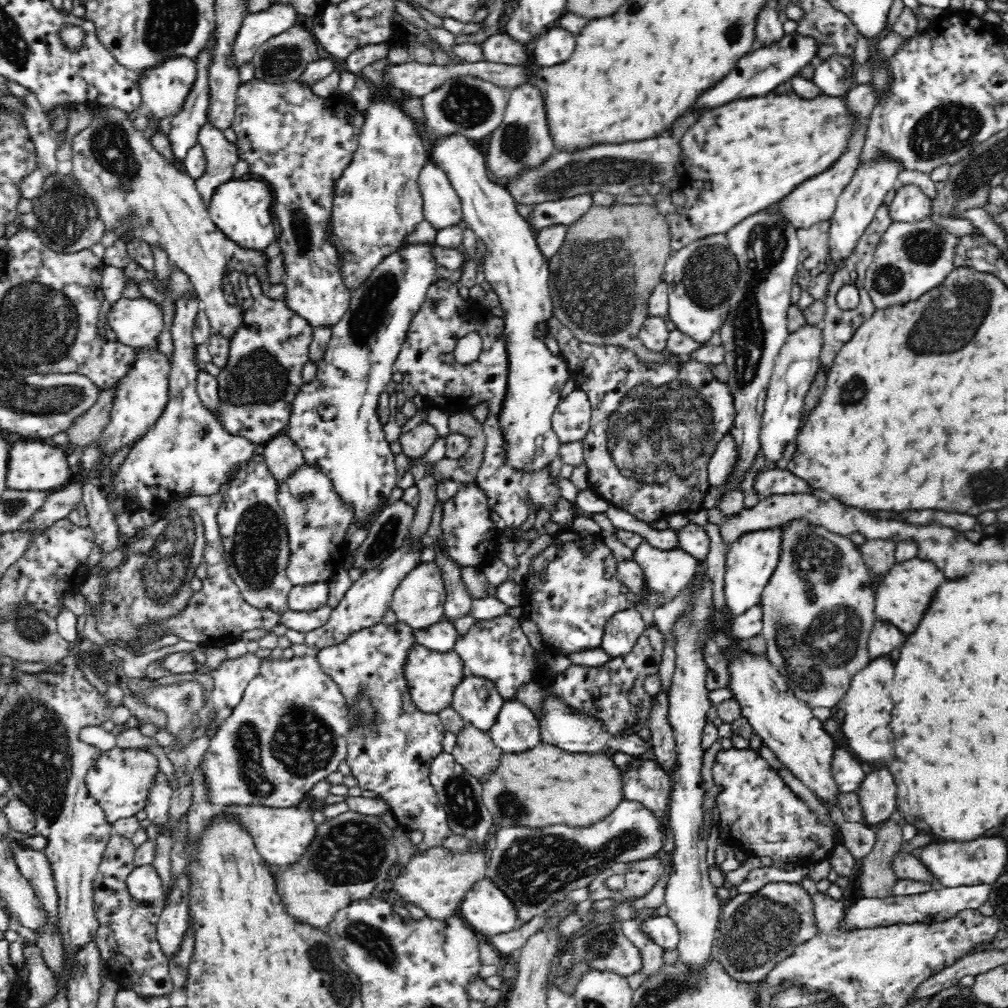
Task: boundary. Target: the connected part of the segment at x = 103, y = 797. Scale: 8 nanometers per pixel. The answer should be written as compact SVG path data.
M117 747L103 752L98 762L88 771L85 781L91 797L95 798L102 808L106 822L112 826L122 818L134 817L138 812L145 810L148 796L154 784L158 782L160 774L160 760L156 754Z

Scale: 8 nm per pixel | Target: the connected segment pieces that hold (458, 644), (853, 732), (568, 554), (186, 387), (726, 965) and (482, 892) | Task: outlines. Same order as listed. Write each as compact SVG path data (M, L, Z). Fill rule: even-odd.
M507 614L495 616L490 620L477 620L464 634L458 631L453 644L453 651L460 657L464 670L472 675L492 678L504 699L514 698L516 688L532 682L533 650L531 638L522 630L520 620Z
M878 658L876 662L870 662L864 670L860 670L853 676L849 690L844 694L840 703L841 709L846 712L844 720L841 721L841 729L846 735L848 746L856 753L857 758L873 765L892 762L894 758L894 740L888 728L890 710L892 710L894 700L890 698L890 692L886 692L890 690L890 686L884 686L884 680L888 680L892 674L894 674L892 658L888 660Z
M567 532L554 539L536 556L530 558L529 571L523 582L522 604L524 618L532 619L537 626L539 640L545 649L570 657L602 647L606 622L613 614L634 606L620 593L621 582L615 578L615 558L602 542L601 534L582 537L580 533Z
M180 300L174 307L173 319L170 323L172 333L172 352L169 362L168 400L165 407L160 411L151 427L144 436L138 440L130 450L128 457L120 468L120 474L113 479L114 488L121 491L124 487L130 491L134 503L138 508L156 509L160 505L166 505L167 499L186 496L203 496L212 498L218 496L224 486L228 486L240 468L260 450L257 445L242 437L235 437L225 430L214 420L211 411L202 402L196 392L196 379L199 369L203 367L197 359L196 342L193 338L193 329L199 311L198 302L195 300Z
M771 882L760 892L738 894L723 906L721 914L712 959L740 986L759 983L768 970L788 958L816 930L813 904L801 883Z
M483 880L462 899L458 917L482 939L519 926L512 902L491 880Z

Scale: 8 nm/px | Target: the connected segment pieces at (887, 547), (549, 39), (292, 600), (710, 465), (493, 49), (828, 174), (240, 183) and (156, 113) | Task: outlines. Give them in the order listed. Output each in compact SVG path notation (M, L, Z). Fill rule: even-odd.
M867 540L860 546L864 562L877 582L894 568L895 546L889 540Z
M552 28L534 40L532 52L540 66L566 62L574 52L574 34L564 28Z
M315 582L292 585L287 594L287 607L290 611L308 612L327 604L329 584Z
M724 435L717 444L715 451L711 454L706 465L708 473L708 486L720 486L728 479L728 474L732 470L736 449L733 446L732 435Z
M497 33L479 43L482 60L508 65L526 62L527 54L519 44L512 42L505 33Z
M866 125L860 126L859 133L855 138L852 138L852 148L831 169L826 170L822 174L817 174L815 177L810 177L806 182L800 183L796 189L782 200L770 204L768 208L760 210L762 215L772 217L776 221L786 223L792 226L792 229L810 230L815 225L823 221L828 221L832 213L834 213L836 204L840 194L846 189L846 185L850 182L853 174L857 170L857 156L860 152L860 147L863 143Z
M254 175L232 177L214 187L208 204L209 218L212 222L232 241L240 243L244 248L260 251L275 240L276 195L268 181Z
M183 54L168 55L160 62L148 65L142 70L136 70L135 86L141 94L145 112L149 112L157 120L178 112L180 105L185 101L184 97L191 87L195 74L195 59Z

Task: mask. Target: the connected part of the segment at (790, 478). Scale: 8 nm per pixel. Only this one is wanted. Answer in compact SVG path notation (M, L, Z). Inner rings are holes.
M769 467L766 472L762 472L756 477L754 486L760 498L804 491L812 493L803 480L800 480L800 478L794 476L786 469L780 470L774 467Z

